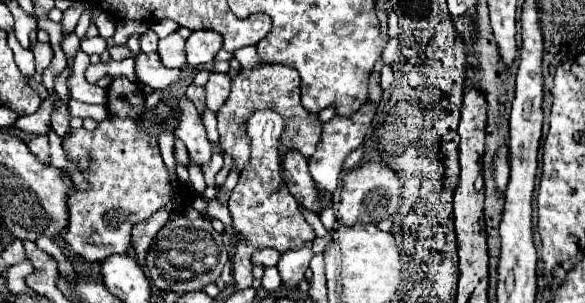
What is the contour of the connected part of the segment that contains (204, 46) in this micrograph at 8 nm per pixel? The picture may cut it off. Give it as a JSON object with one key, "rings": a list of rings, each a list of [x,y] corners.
{"rings":[[[195,30],[187,40],[187,64],[199,66],[215,60],[215,54],[221,50],[223,36],[215,30]]]}

